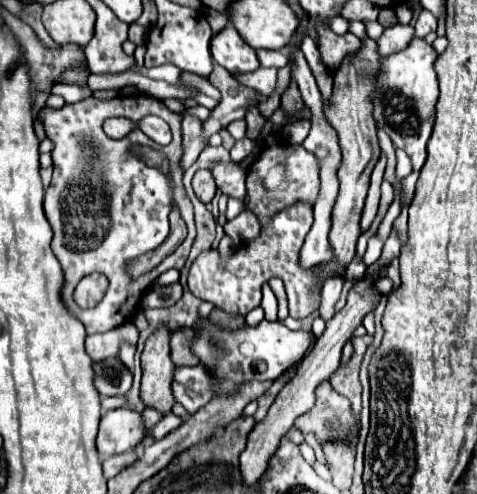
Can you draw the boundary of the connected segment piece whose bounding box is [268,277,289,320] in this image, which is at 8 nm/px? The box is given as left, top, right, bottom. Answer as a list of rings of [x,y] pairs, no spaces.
[[[273,277],[268,283],[271,286],[271,290],[275,292],[275,296],[277,296],[277,302],[279,302],[279,320],[285,320],[289,314],[287,314],[287,294],[283,280]]]

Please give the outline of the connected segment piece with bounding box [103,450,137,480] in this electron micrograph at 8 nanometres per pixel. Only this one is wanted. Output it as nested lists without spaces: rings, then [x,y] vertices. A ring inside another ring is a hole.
[[[127,450],[125,454],[117,454],[117,456],[109,456],[107,460],[103,460],[103,474],[105,478],[113,478],[117,476],[123,468],[131,466],[137,460],[137,454],[133,454],[133,450]]]

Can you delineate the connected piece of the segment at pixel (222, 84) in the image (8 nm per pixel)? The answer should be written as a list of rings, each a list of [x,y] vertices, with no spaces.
[[[213,64],[213,71],[208,77],[209,82],[221,92],[221,104],[213,110],[211,118],[205,120],[203,132],[209,138],[211,134],[225,128],[229,122],[245,118],[251,104],[259,102],[259,92],[253,88],[247,88],[239,84],[232,75],[221,68],[219,64]]]

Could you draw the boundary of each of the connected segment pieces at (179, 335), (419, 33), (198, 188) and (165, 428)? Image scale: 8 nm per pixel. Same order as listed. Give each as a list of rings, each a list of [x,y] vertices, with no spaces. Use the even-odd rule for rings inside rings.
[[[179,328],[171,334],[171,360],[175,366],[197,366],[199,358],[191,352],[191,340],[195,332],[193,328]],[[189,334],[189,340],[187,340]]]
[[[423,10],[415,20],[415,36],[425,38],[433,30],[437,30],[437,18],[429,10]]]
[[[197,170],[195,176],[193,176],[193,190],[195,190],[195,196],[201,200],[201,202],[211,202],[213,196],[215,196],[215,182],[213,182],[213,174],[211,170]]]
[[[169,412],[169,414],[163,416],[163,420],[161,420],[155,428],[149,430],[149,436],[151,436],[153,440],[161,440],[161,438],[165,438],[169,432],[173,432],[175,428],[179,428],[181,422],[183,422],[183,418],[179,418],[179,416],[175,416],[173,412]]]

